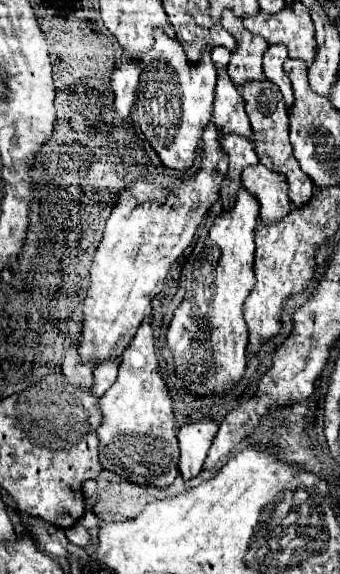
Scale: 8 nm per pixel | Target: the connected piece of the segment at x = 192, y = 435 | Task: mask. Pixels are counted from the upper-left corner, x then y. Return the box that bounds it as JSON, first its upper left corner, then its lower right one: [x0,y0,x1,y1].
[177,417,219,480]

